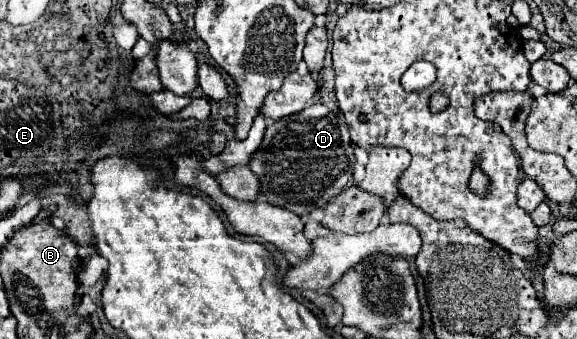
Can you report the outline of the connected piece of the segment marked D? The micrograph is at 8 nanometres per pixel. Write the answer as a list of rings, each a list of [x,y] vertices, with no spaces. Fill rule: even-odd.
[[[320,102],[272,122],[266,128],[260,148],[248,162],[260,180],[260,198],[268,204],[288,208],[298,216],[306,216],[336,198],[352,182],[354,164],[350,130],[342,114]]]

